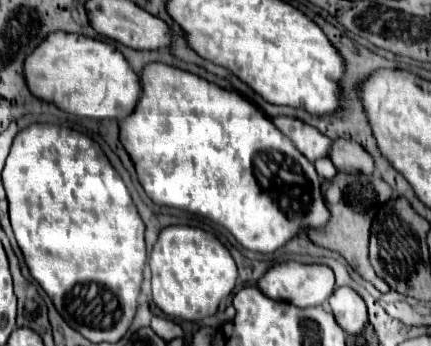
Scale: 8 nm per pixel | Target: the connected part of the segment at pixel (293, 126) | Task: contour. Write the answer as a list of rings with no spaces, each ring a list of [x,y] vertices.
[[[285,115],[273,117],[273,123],[277,125],[277,129],[281,129],[281,133],[285,133],[297,145],[297,149],[309,161],[317,161],[317,159],[329,155],[331,139],[325,137],[317,127],[303,123],[301,119],[285,117]]]

